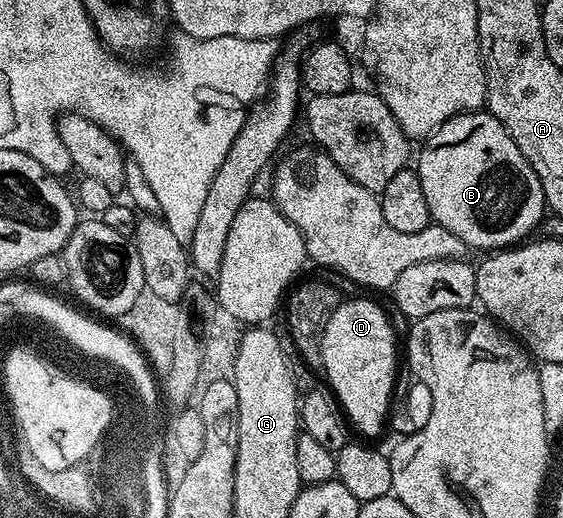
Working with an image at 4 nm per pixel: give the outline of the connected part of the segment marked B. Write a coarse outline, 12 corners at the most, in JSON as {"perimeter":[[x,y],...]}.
{"perimeter":[[492,113],[422,142],[432,222],[470,250],[544,224],[537,171]]}

